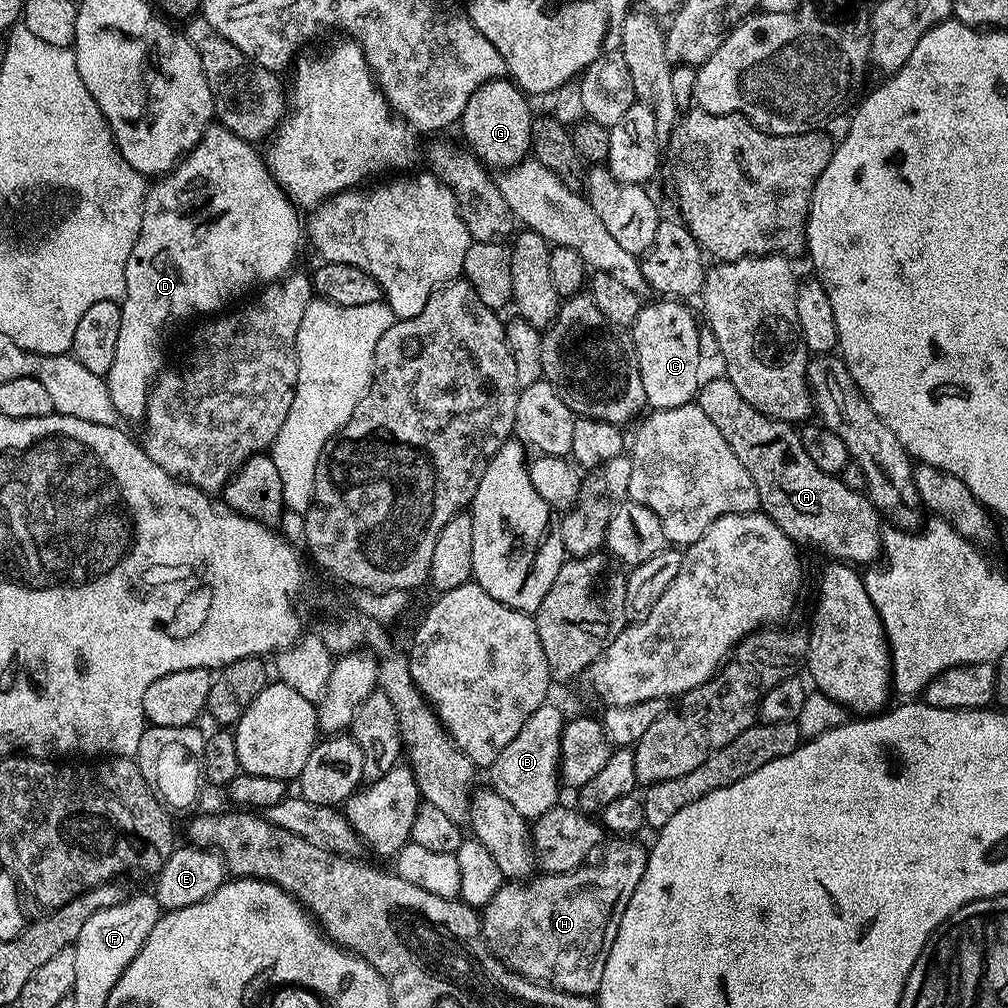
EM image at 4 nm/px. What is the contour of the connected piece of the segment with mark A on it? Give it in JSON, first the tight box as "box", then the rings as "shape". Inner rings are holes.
{"box":[698,378,881,566],"shape":[[[726,378],[705,379],[700,385],[698,403],[702,414],[706,414],[706,418],[710,418],[714,426],[718,426],[730,450],[738,454],[738,462],[742,462],[750,478],[754,478],[754,486],[758,486],[760,495],[760,508],[791,540],[795,540],[800,546],[809,544],[810,547],[825,552],[833,561],[847,562],[853,566],[872,566],[881,559],[880,512],[864,492],[850,490],[850,486],[842,483],[839,475],[831,476],[818,470],[818,466],[810,462],[810,454],[806,454],[802,446],[799,431],[789,421],[775,420],[773,416],[754,410],[754,406],[750,406],[750,402],[746,402],[746,398],[742,398],[742,394],[738,394],[738,390],[734,390],[734,386]]]}

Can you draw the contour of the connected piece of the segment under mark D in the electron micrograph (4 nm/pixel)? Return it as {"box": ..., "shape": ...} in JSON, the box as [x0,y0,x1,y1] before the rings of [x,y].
{"box":[107,122,300,421],"shape":[[[216,122],[208,127],[202,138],[192,147],[192,151],[181,159],[180,163],[170,172],[155,181],[156,184],[147,189],[144,194],[144,209],[142,210],[142,226],[138,238],[134,242],[134,250],[130,250],[130,258],[126,262],[126,294],[119,301],[122,314],[122,326],[118,330],[118,354],[114,354],[114,366],[110,366],[107,374],[110,398],[114,401],[117,417],[123,420],[143,421],[144,412],[148,409],[148,398],[156,377],[160,375],[164,364],[164,339],[168,336],[168,328],[188,320],[191,316],[203,317],[205,314],[216,314],[227,309],[232,296],[240,296],[243,292],[251,293],[261,286],[275,284],[283,276],[293,271],[296,251],[300,248],[300,216],[295,204],[288,199],[287,192],[281,188],[279,182],[270,174],[265,157],[255,152],[253,145],[247,140],[238,138],[223,124]]]}

